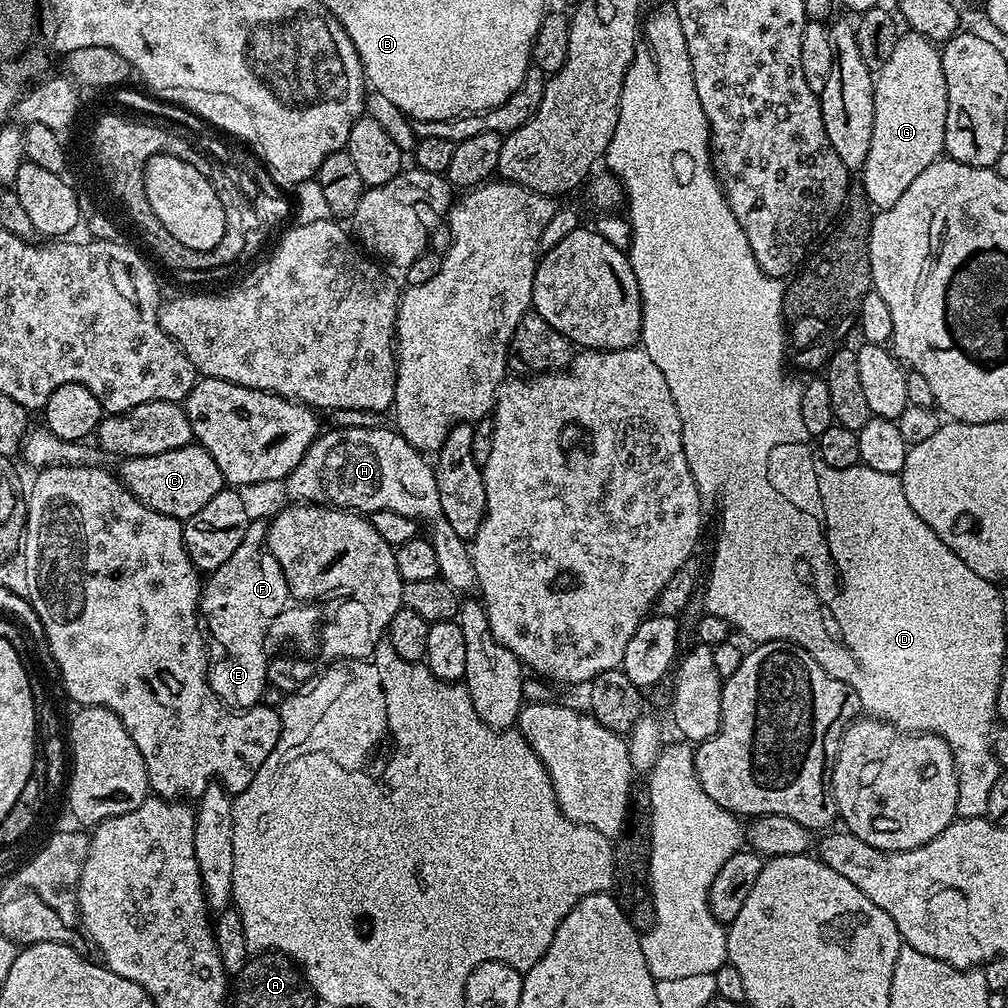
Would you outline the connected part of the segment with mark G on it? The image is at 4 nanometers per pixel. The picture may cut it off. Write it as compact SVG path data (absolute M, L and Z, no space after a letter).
M908 30L897 37L894 51L875 75L874 130L870 134L870 154L862 169L867 203L873 209L894 206L898 198L944 152L946 126L946 78L937 45Z

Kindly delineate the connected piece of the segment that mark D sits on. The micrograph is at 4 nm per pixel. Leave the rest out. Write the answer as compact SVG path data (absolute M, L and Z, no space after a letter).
M664 2L664 5L660 8L660 12L654 13L649 20L647 17L647 19L643 21L642 35L636 46L636 57L632 59L630 66L626 70L626 78L622 86L618 126L610 138L610 146L608 147L608 151L604 153L602 160L606 165L607 171L611 172L612 175L619 180L623 195L626 197L626 204L628 200L626 219L628 219L632 227L632 244L629 246L626 255L628 261L632 263L634 274L638 278L640 305L642 306L640 339L643 350L646 354L650 354L650 358L654 358L654 366L658 366L658 370L662 370L662 374L666 379L678 385L678 403L680 405L680 421L682 422L682 450L686 450L686 466L690 466L690 474L698 486L701 497L708 498L708 496L716 496L717 502L720 503L720 529L716 532L716 545L712 548L712 569L708 572L708 580L706 576L706 587L703 589L703 592L705 591L704 604L708 607L705 608L707 615L722 618L728 623L729 629L736 631L737 628L746 639L752 640L748 642L765 644L771 640L785 640L791 644L798 645L802 650L806 650L816 659L818 666L822 666L822 670L826 670L826 674L830 674L834 678L846 682L846 686L850 686L850 690L854 690L854 694L858 694L860 707L869 717L885 720L886 723L892 724L902 732L932 732L936 736L941 736L952 748L952 756L956 760L956 771L960 774L960 781L958 782L958 794L960 797L958 798L958 806L956 807L957 817L984 816L988 811L990 790L994 790L994 782L998 779L1002 771L1000 764L996 760L996 753L992 750L992 741L994 739L994 723L992 724L992 720L995 721L997 719L996 699L998 698L998 682L1000 681L1000 675L1006 670L1006 664L1004 664L1004 600L1000 597L1001 589L997 587L997 585L990 583L986 578L974 574L974 570L970 570L970 566L966 566L966 562L962 558L958 558L958 554L954 554L954 550L950 550L946 546L946 542L942 542L942 538L938 538L938 534L934 534L934 530L930 530L930 526L926 526L926 522L922 522L922 518L918 518L918 514L914 514L910 502L906 502L906 490L902 490L902 482L900 481L899 475L878 474L878 470L870 470L869 468L860 466L854 468L835 468L834 466L826 466L826 462L822 462L817 445L810 439L806 426L802 426L801 381L796 381L795 378L788 373L787 366L784 365L784 356L786 360L786 325L784 322L784 293L786 288L779 279L767 276L758 266L758 262L750 250L750 242L746 238L742 226L738 224L738 218L734 218L734 214L728 205L728 200L724 197L724 190L720 187L720 182L716 178L712 166L710 133L708 131L706 110L702 110L702 102L698 102L698 86L694 86L694 74L690 66L690 54L686 46L686 38L682 34L682 22L678 22L676 7L673 6L671 2Z

